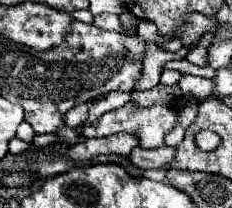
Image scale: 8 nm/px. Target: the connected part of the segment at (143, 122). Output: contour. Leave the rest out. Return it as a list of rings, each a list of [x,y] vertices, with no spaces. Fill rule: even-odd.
[[[125,104],[119,110],[111,110],[107,114],[103,114],[97,122],[85,126],[85,136],[87,138],[101,138],[101,136],[109,136],[109,134],[119,134],[119,132],[137,132],[141,134],[141,146],[143,148],[159,148],[163,146],[163,136],[167,130],[171,130],[177,122],[177,112],[169,106],[151,106],[151,108],[137,108],[135,104]]]

